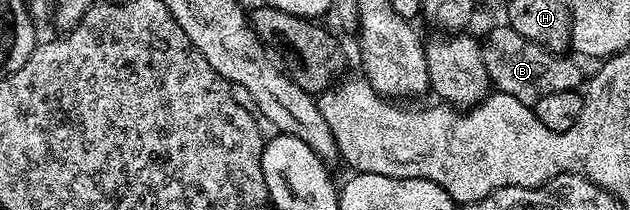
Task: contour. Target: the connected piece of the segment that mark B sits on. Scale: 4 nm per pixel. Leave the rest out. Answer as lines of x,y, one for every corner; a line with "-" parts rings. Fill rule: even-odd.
507,25
494,28
482,39
480,52
491,86
529,105
535,105
546,93
575,91
586,79
586,75
580,72
579,65
575,63
575,58
567,59
567,54
547,51
542,45
522,37
522,33

